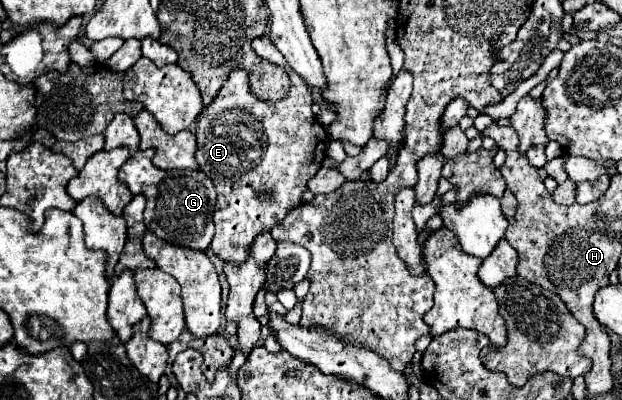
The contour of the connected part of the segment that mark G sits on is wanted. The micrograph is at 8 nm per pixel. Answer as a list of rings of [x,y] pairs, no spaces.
[[[136,150],[120,168],[120,182],[124,182],[132,194],[144,194],[148,204],[144,210],[144,224],[158,238],[194,250],[206,250],[212,234],[212,214],[216,204],[216,190],[212,180],[200,170],[160,170],[152,164],[154,150]]]

